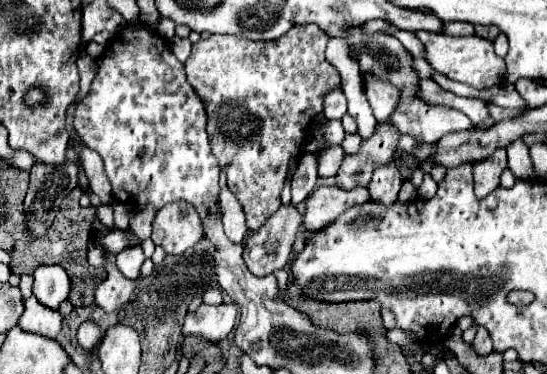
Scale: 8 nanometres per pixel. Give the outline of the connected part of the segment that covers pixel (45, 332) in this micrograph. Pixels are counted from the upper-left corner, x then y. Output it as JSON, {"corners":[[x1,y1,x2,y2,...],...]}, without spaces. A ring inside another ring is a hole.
{"corners":[[34,296,24,300,24,314,18,320,18,326,24,332,32,332,32,334,40,334,40,336,48,336,48,338,56,338,60,328,62,328,62,314,58,310,52,308,44,308]]}

